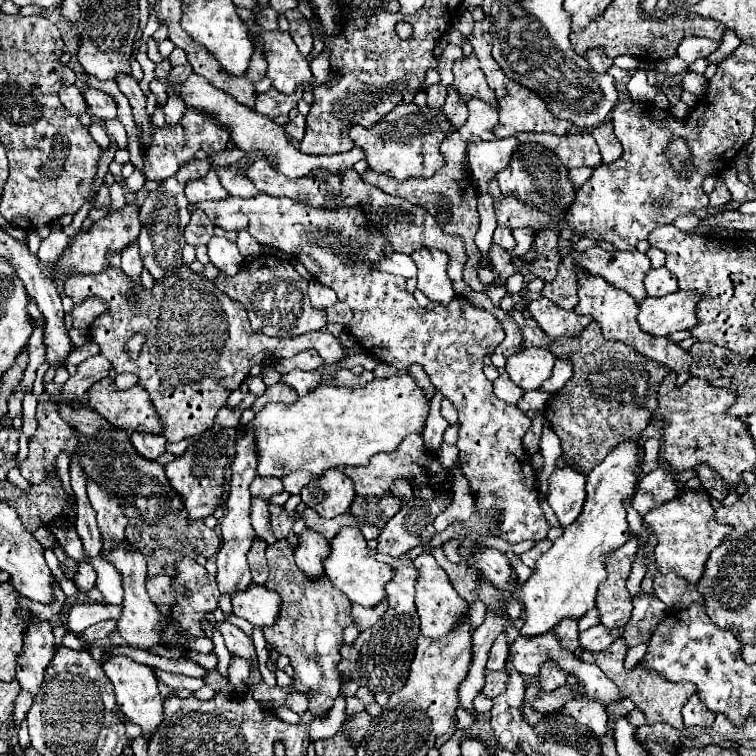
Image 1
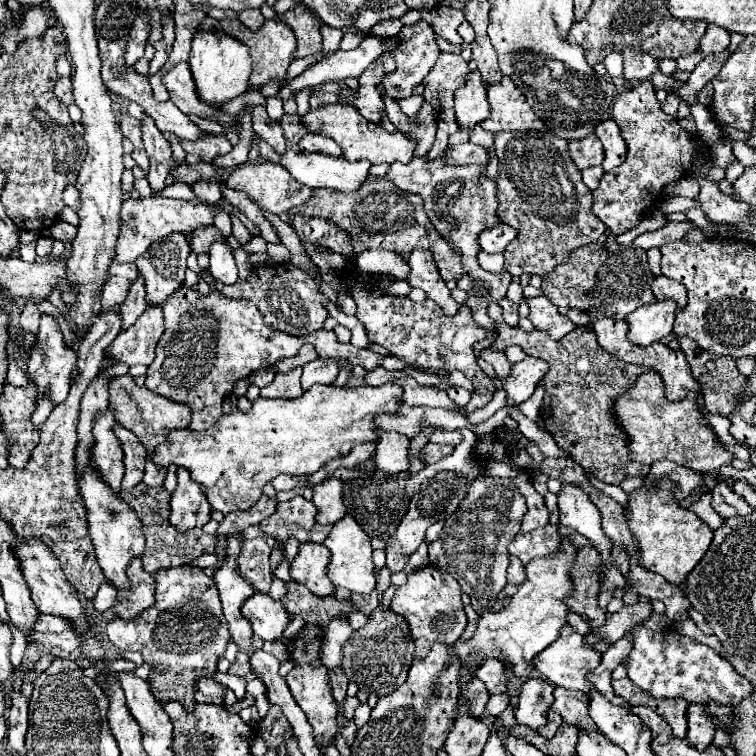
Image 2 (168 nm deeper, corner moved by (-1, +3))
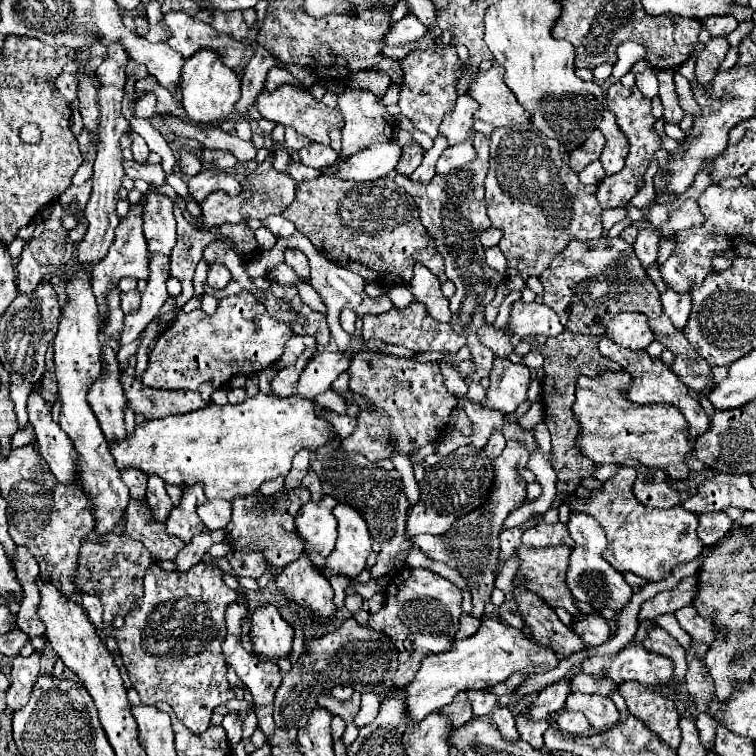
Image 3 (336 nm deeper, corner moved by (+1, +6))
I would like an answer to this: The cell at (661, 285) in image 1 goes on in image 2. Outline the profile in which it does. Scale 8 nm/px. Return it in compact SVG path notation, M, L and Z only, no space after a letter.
M658 276L652 284L652 292L658 300L666 300L666 298L672 298L676 300L678 304L678 310L682 310L686 304L688 304L688 298L686 298L686 288L680 284L680 282L674 282L666 276Z

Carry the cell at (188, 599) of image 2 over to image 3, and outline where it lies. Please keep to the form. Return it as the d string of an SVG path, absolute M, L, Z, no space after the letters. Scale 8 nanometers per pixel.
M198 563L186 573L164 571L158 565L152 565L144 573L144 597L136 601L130 615L124 617L124 627L112 629L112 637L118 641L118 649L122 661L128 669L130 681L136 687L140 701L144 705L156 705L158 701L166 701L176 717L192 731L204 733L214 707L232 699L230 683L226 681L226 661L222 657L222 641L226 637L226 621L224 613L228 603L238 599L238 593L224 585L222 569L210 567L206 563Z

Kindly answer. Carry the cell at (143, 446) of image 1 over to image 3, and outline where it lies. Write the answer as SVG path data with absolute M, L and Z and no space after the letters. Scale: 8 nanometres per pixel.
M148 477L148 489L146 489L146 499L154 511L156 521L164 521L172 509L172 499L168 497L164 489L164 481L158 477Z

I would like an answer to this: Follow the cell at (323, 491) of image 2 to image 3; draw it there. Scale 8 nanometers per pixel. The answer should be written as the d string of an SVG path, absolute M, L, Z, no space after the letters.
M324 495L318 503L310 501L304 505L296 517L296 529L306 541L306 553L310 561L324 571L328 571L324 559L330 555L336 541L336 517L332 513L334 505L336 499Z

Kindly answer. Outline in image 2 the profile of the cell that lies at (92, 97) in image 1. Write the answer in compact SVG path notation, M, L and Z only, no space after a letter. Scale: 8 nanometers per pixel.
M124 114L124 116L122 116L122 122L120 122L120 128L122 128L122 134L124 134L126 138L132 140L132 144L134 144L136 150L144 150L144 144L142 144L142 130L140 130L140 120L136 120L136 118Z

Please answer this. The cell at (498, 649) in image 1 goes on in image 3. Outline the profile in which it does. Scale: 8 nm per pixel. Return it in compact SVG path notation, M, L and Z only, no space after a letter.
M470 689L468 691L468 699L472 703L472 709L474 709L474 715L476 717L484 717L488 715L496 703L498 703L498 695L492 693L492 691L482 691L482 689Z

